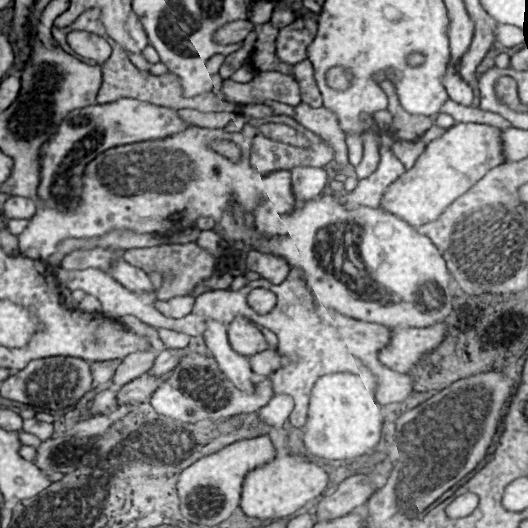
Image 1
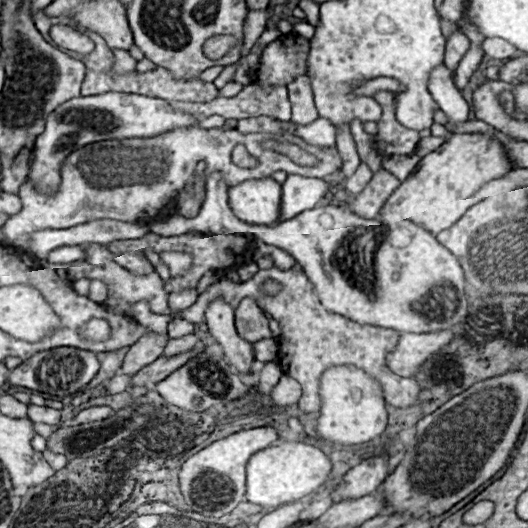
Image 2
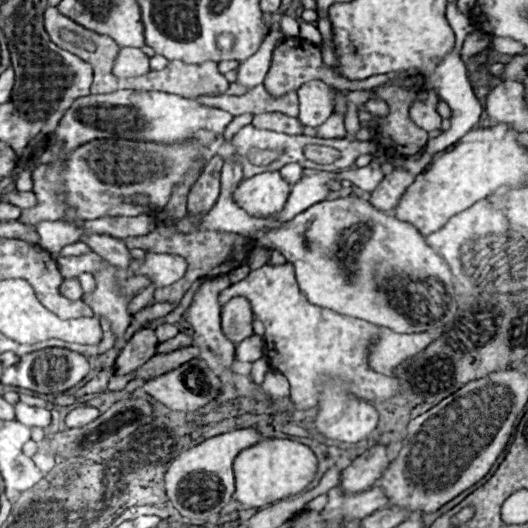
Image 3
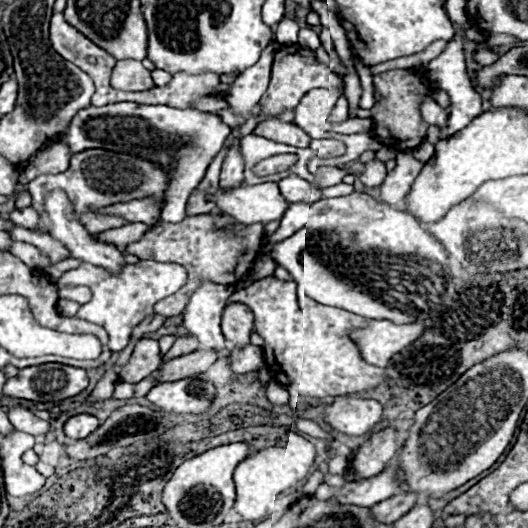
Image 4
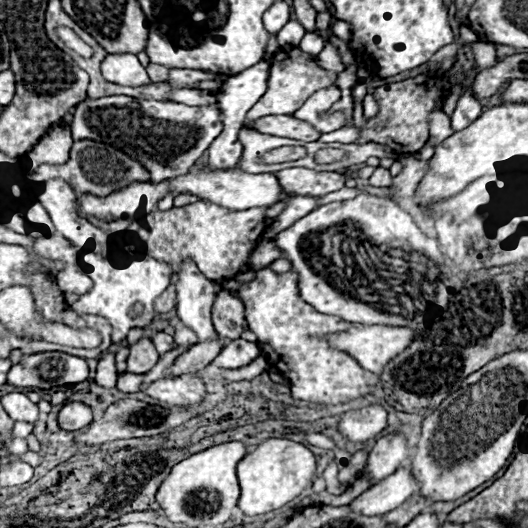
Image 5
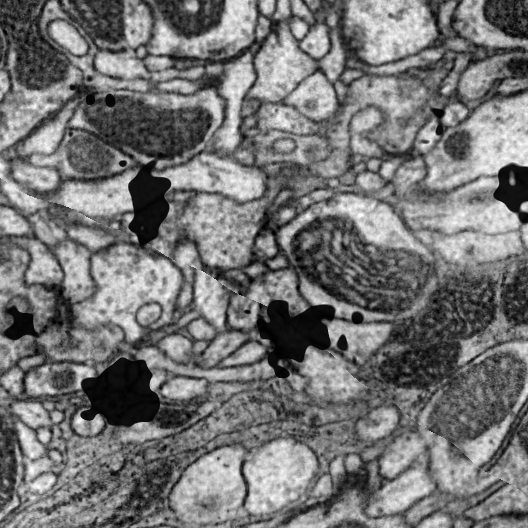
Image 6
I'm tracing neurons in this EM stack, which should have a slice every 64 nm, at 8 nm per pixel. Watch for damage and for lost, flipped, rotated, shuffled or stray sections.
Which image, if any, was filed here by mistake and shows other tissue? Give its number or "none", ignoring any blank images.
none

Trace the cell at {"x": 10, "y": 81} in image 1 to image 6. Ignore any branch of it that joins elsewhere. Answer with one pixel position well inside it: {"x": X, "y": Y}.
{"x": 0, "y": 83}

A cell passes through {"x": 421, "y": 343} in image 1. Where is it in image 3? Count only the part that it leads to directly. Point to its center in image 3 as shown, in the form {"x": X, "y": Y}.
{"x": 385, "y": 353}

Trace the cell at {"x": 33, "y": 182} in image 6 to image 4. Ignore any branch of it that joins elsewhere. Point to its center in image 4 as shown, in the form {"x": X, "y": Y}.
{"x": 65, "y": 227}

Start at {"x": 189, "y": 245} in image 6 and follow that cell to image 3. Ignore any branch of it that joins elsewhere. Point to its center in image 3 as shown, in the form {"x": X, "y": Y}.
{"x": 204, "y": 313}

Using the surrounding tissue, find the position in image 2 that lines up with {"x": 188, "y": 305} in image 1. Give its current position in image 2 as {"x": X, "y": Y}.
{"x": 194, "y": 293}

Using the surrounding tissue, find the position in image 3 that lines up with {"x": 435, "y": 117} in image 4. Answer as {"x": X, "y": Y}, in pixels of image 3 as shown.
{"x": 433, "y": 127}

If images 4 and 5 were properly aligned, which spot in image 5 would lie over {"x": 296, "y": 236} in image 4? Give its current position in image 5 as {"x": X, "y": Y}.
{"x": 296, "y": 223}

